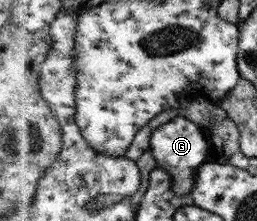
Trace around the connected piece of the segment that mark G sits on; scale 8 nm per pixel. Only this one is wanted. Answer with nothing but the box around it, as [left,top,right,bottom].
[152,117,211,197]

